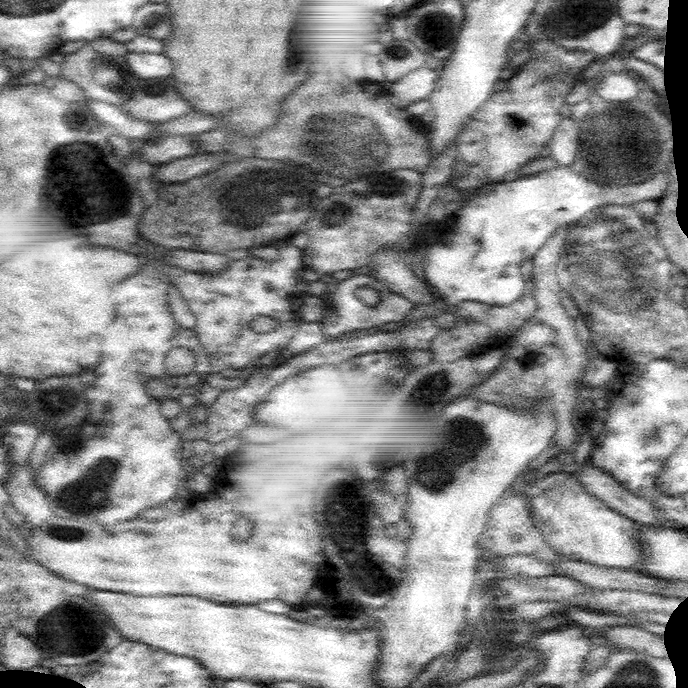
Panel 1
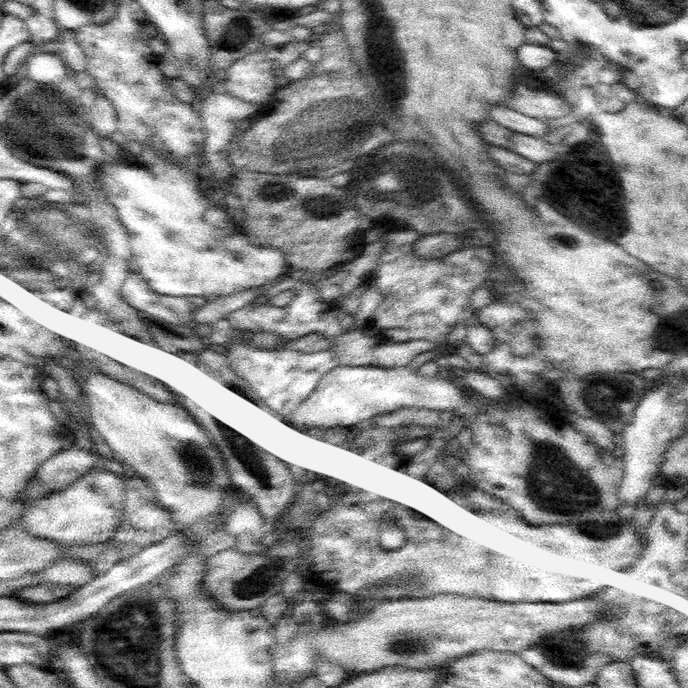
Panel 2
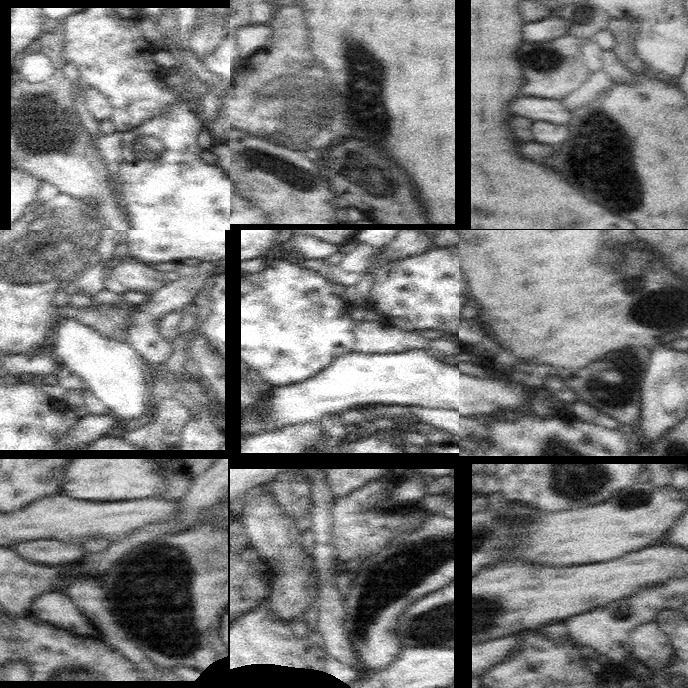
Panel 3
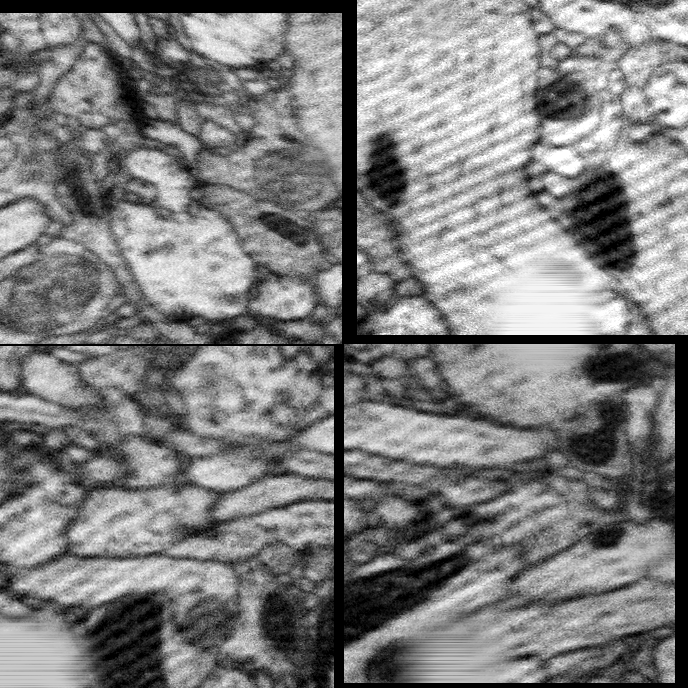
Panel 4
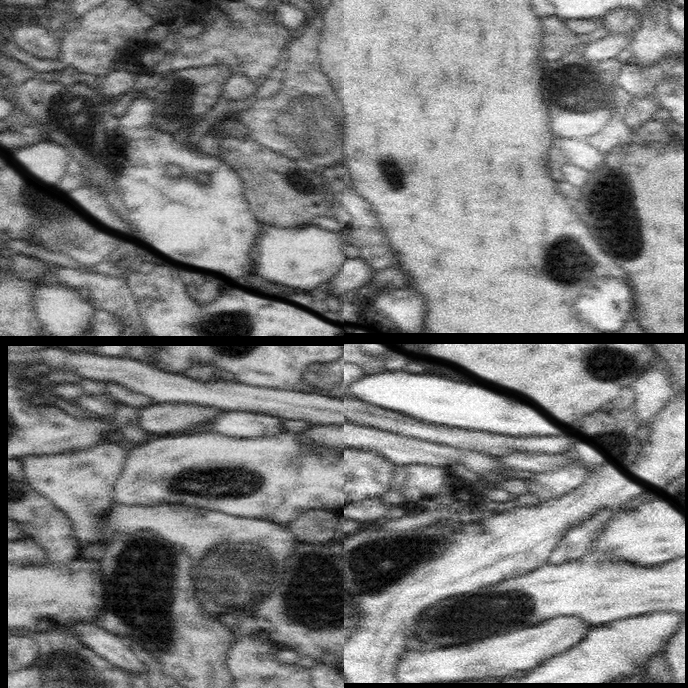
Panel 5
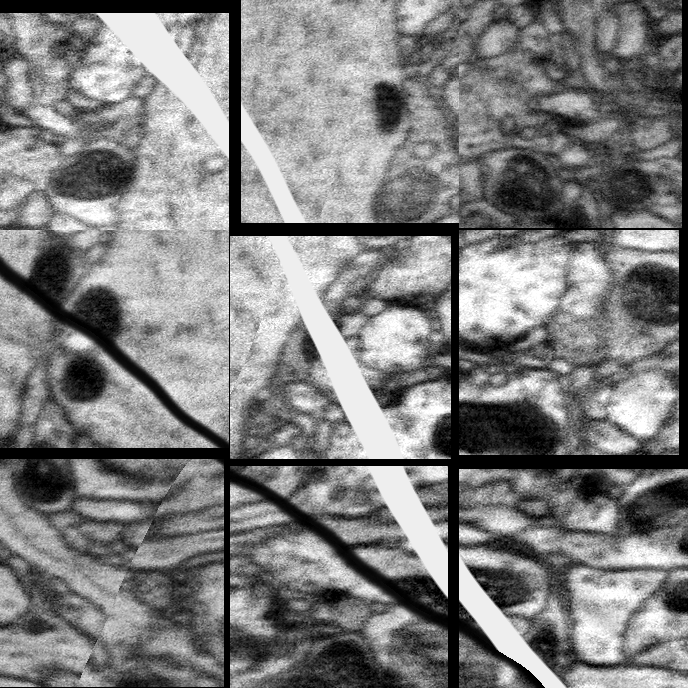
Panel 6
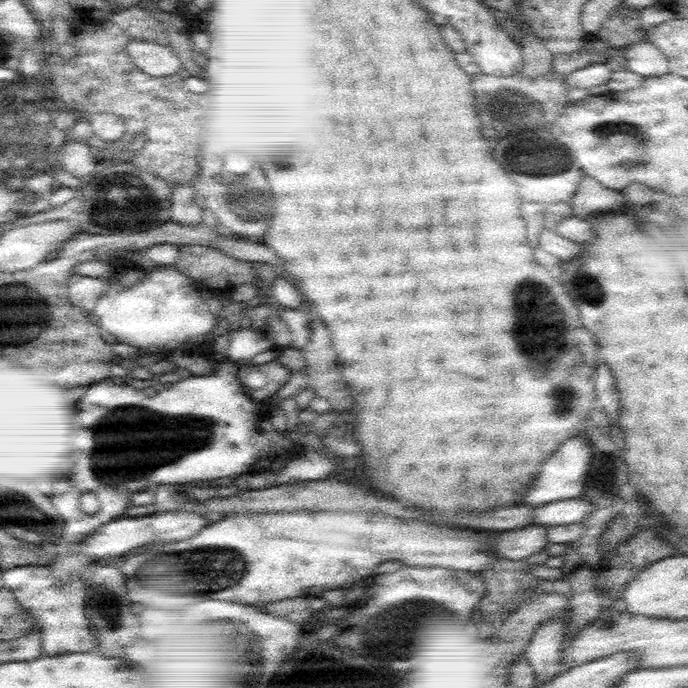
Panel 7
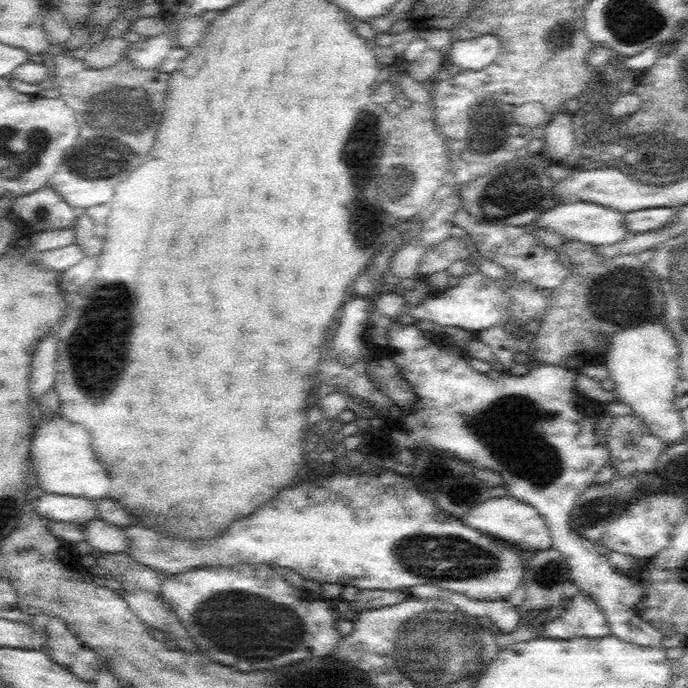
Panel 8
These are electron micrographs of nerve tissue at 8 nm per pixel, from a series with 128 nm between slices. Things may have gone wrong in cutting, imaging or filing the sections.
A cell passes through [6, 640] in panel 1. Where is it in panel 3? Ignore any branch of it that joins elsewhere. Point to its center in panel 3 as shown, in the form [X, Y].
[651, 645]

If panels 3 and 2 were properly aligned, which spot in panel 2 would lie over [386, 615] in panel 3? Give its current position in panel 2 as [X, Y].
[364, 627]

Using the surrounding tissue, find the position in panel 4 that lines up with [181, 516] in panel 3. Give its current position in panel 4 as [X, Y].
[155, 574]

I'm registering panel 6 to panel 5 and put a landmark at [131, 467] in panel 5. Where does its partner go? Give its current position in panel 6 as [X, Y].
[559, 577]

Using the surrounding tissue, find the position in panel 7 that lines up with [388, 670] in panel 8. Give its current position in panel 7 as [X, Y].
[268, 680]

